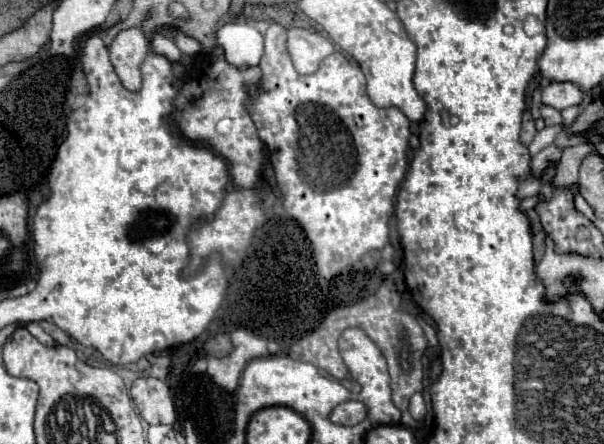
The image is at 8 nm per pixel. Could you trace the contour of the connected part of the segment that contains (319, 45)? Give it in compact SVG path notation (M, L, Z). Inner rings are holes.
M300 27L288 29L286 45L292 57L292 63L300 75L314 73L320 67L322 59L334 53L334 45L328 37Z

